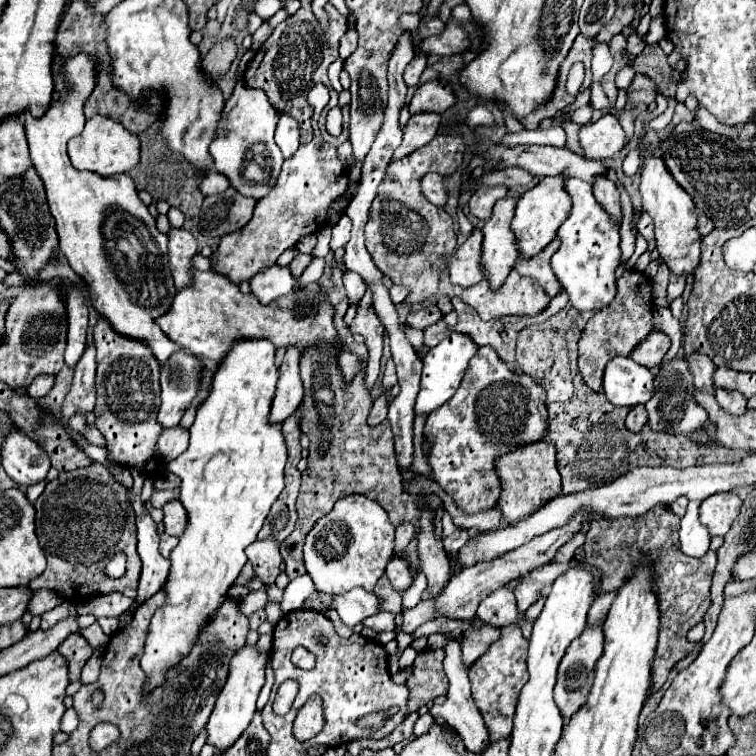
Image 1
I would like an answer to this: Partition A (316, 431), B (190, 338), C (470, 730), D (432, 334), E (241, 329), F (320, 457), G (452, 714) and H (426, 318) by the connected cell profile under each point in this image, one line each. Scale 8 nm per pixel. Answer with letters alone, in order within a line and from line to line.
A F
B E
C G
D
H

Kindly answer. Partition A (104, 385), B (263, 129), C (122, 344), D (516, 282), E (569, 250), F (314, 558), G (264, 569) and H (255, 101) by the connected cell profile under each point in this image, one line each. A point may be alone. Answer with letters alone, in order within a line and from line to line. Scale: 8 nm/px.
A C
B H
D
E
F
G

